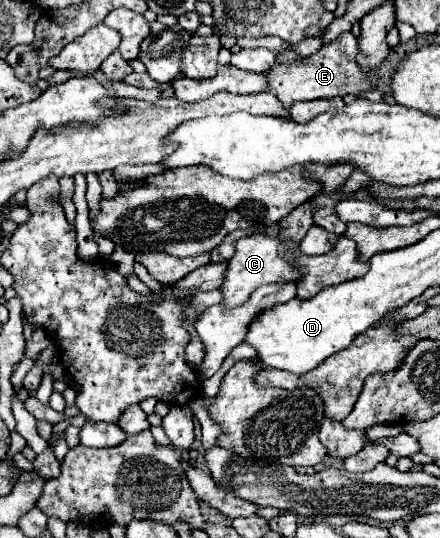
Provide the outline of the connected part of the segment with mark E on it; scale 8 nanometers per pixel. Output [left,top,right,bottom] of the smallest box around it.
[268,31,376,109]

